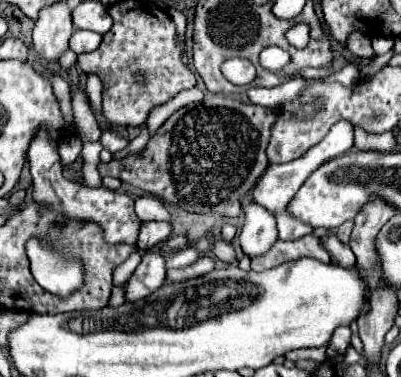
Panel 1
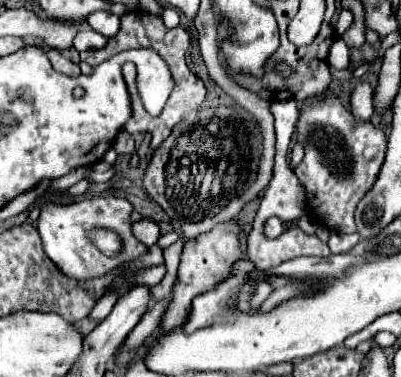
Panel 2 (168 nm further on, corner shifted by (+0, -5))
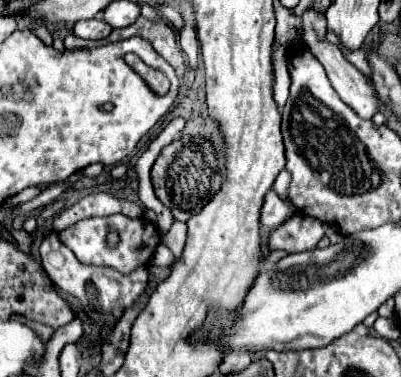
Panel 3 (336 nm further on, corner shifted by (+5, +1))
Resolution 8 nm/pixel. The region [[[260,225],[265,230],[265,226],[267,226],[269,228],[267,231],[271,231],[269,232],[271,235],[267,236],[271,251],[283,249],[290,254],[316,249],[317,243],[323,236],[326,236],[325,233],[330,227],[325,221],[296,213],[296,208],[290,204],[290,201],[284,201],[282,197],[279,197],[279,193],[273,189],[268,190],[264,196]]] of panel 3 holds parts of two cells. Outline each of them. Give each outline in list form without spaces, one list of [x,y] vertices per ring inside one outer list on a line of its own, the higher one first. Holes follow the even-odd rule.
[[[268,190],[264,196],[264,203],[261,209],[260,225],[267,231],[274,230],[283,225],[287,219],[296,215],[296,208],[290,204],[290,201],[284,201],[279,197],[275,190]]]
[[[296,213],[296,215],[287,219],[283,225],[280,227],[271,230],[267,236],[268,245],[271,251],[277,251],[283,249],[290,254],[310,251],[316,249],[317,243],[323,236],[326,236],[325,233],[330,227],[325,221],[318,220],[317,218],[312,218],[312,216],[304,216],[304,214]]]

